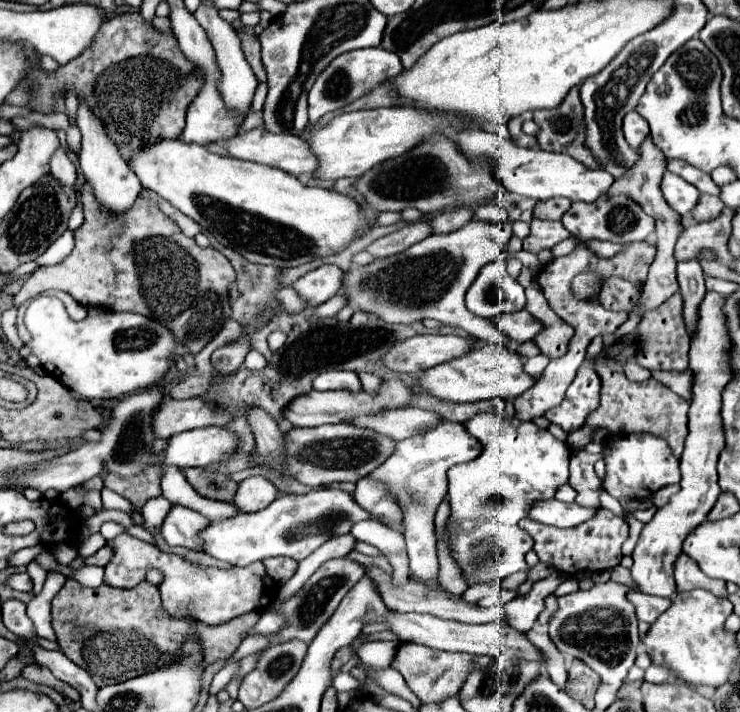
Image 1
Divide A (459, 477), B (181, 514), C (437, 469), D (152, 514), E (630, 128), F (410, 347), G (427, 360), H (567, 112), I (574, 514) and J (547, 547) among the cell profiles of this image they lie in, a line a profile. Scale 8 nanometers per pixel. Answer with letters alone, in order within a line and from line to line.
A
B
C
D
E
F G
H
I
J

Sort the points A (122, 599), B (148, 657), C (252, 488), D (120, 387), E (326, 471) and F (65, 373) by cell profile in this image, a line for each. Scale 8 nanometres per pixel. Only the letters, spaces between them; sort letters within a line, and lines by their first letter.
A B
C
D F
E

